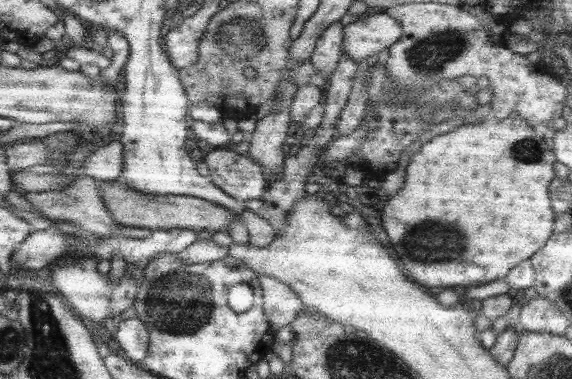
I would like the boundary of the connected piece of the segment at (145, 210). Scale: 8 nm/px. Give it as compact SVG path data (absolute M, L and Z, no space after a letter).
M104 183L105 200L112 210L114 217L121 225L128 227L142 227L153 231L190 229L200 232L210 231L212 234L218 231L227 231L235 215L219 203L207 199L188 197L182 195L168 195L158 197L157 195L146 195L142 191L136 191L125 183Z

